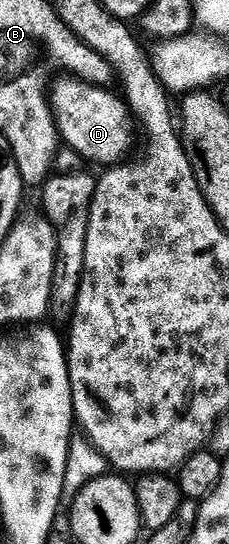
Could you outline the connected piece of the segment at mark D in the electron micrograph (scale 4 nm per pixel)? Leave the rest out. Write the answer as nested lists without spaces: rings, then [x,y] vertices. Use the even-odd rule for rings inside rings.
[[[72,77],[62,78],[62,83],[51,93],[60,138],[73,151],[78,151],[93,163],[117,165],[133,147],[135,120],[124,98],[116,99],[112,90],[102,89]]]

